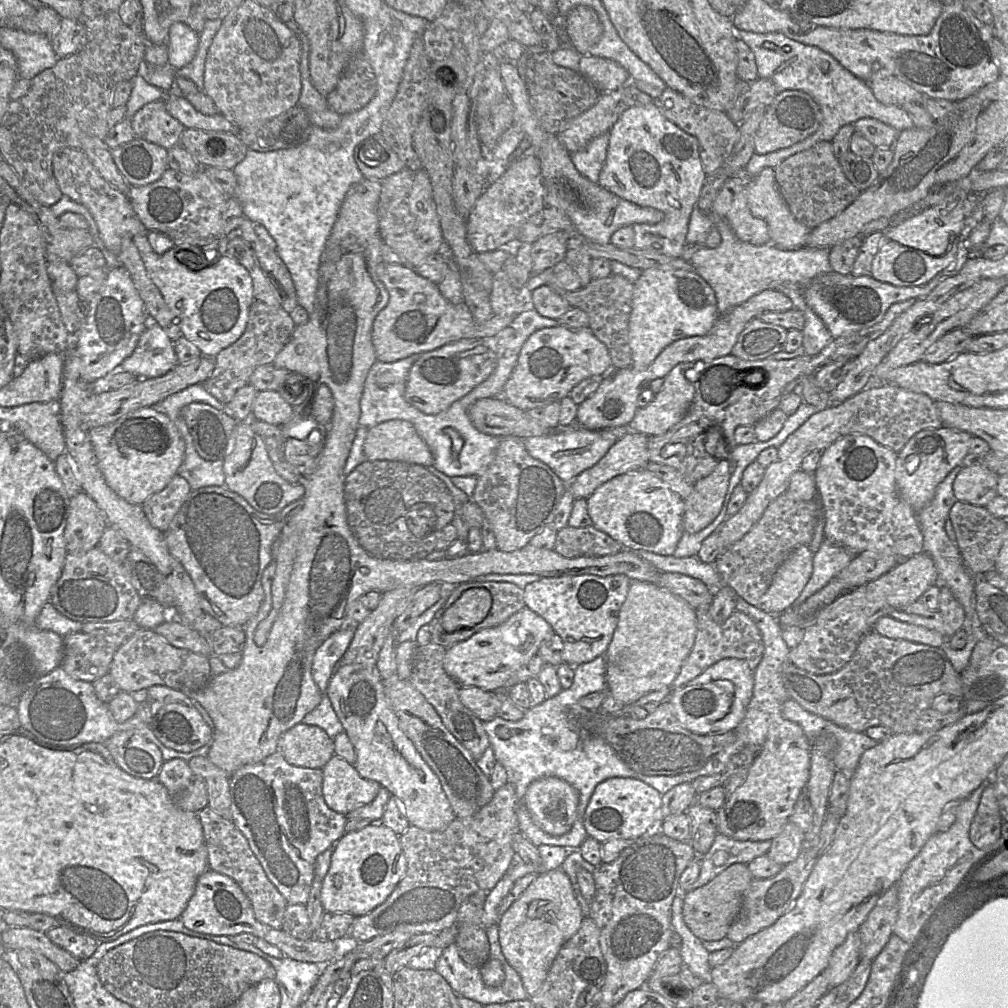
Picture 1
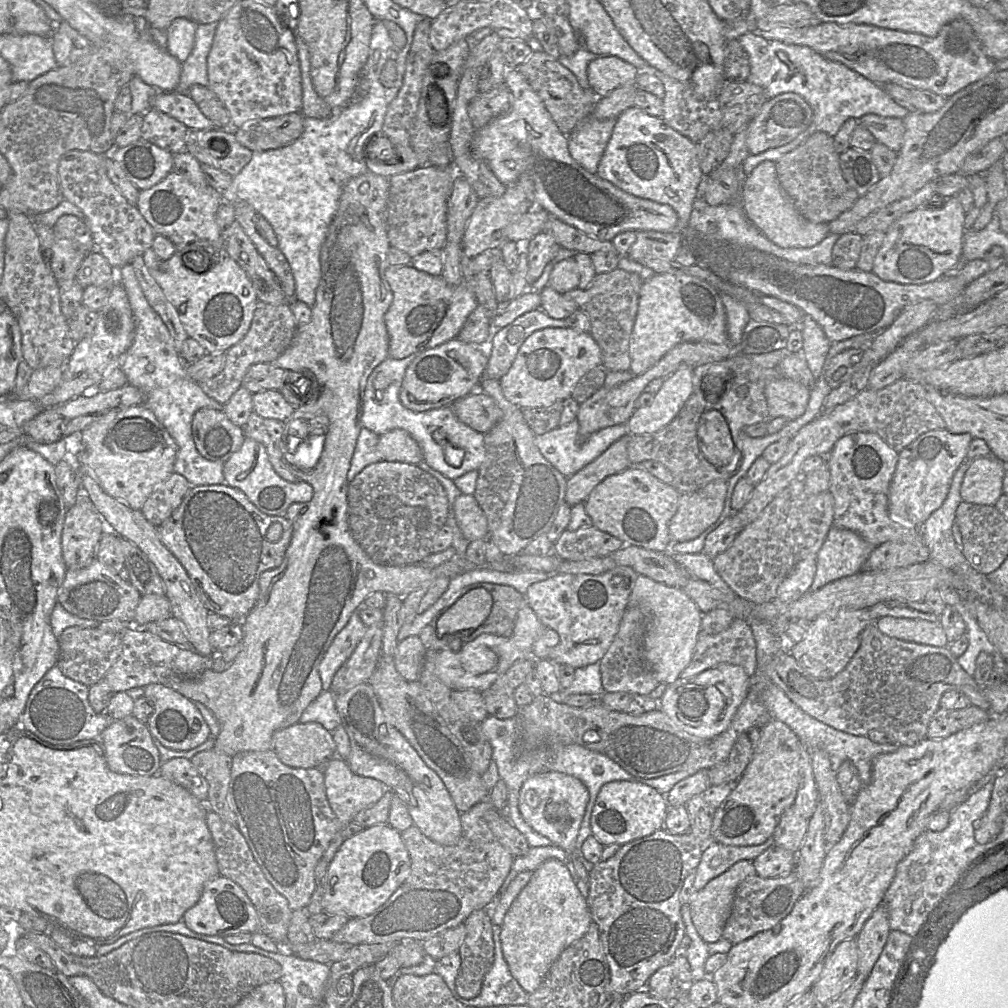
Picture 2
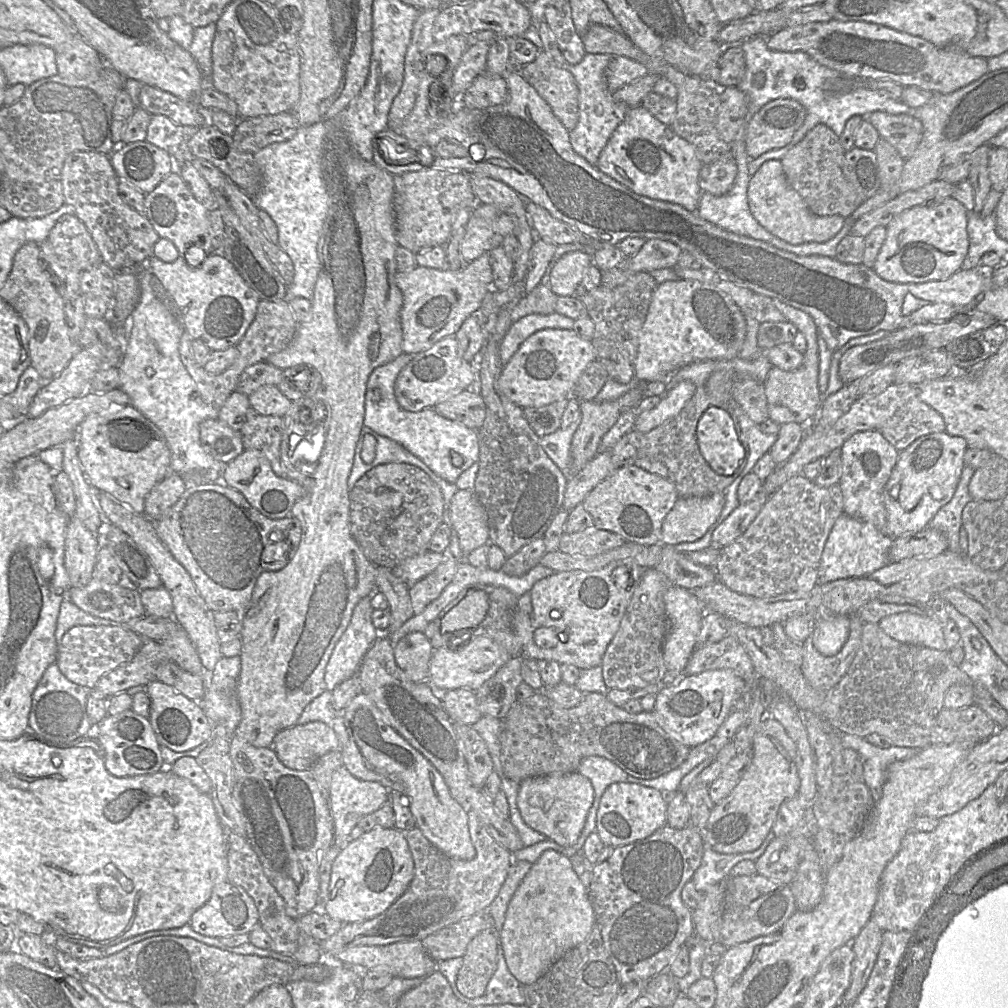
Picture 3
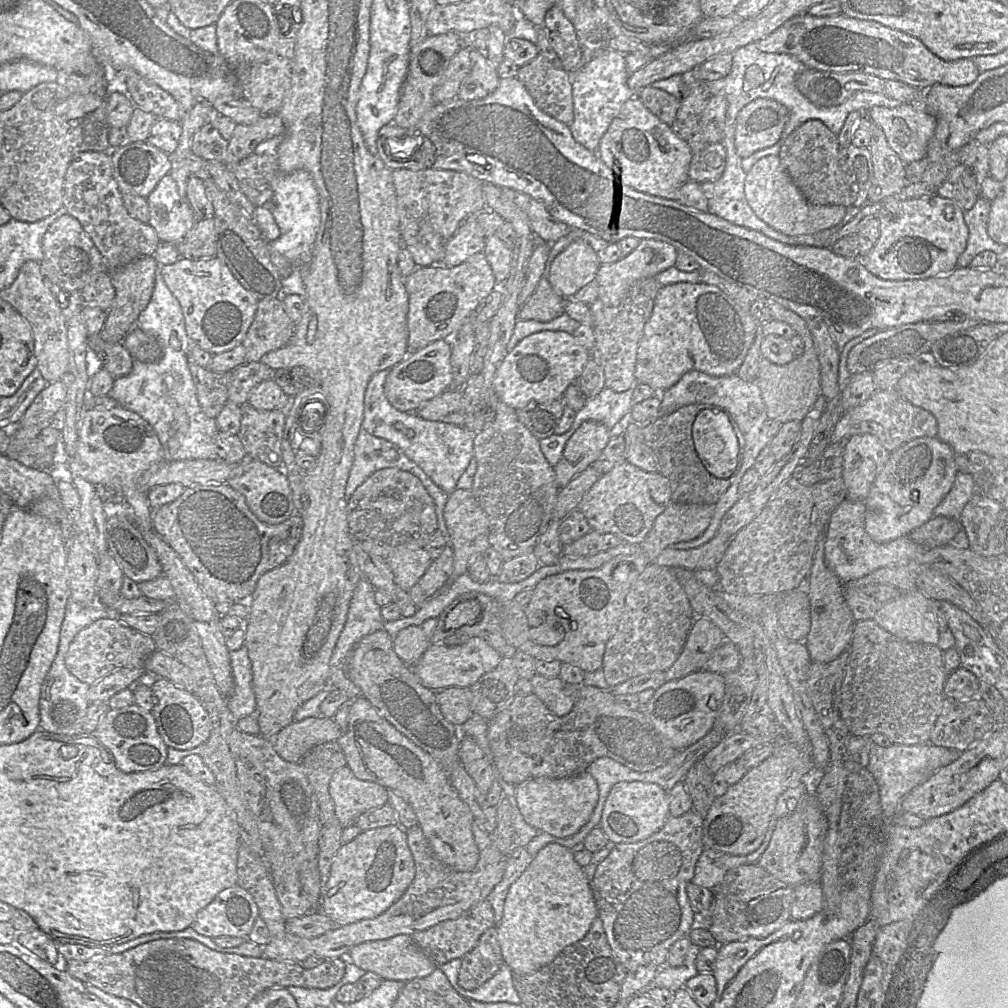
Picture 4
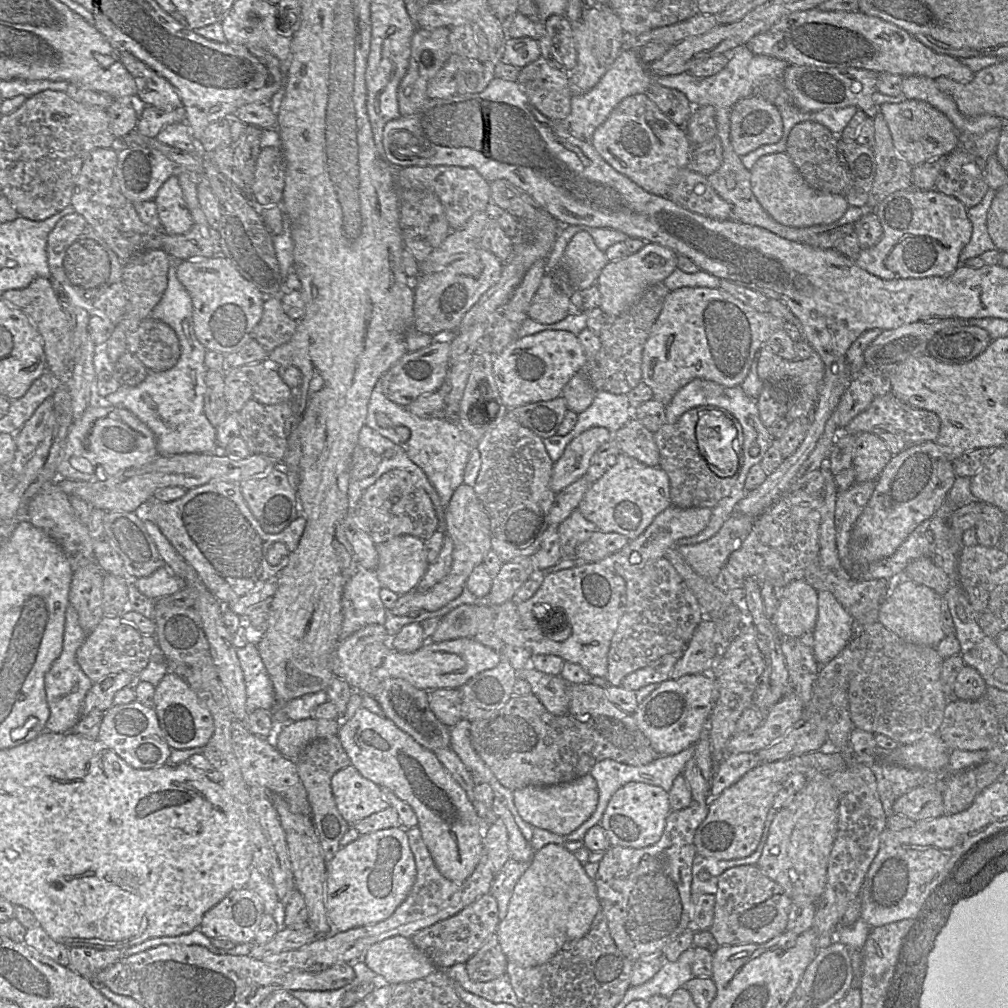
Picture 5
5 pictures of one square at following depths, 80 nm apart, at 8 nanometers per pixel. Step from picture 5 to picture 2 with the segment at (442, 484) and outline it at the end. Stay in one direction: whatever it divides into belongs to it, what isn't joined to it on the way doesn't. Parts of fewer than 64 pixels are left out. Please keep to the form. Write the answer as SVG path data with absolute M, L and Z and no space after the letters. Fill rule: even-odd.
M417 354L403 359L388 357L377 365L367 378L360 415L363 428L382 435L393 429L402 429L411 435L419 445L423 461L448 479L456 478L472 470L479 469L485 458L484 435L461 422L452 410L452 406L442 406L422 412L414 412L404 407L399 394L405 371ZM378 375L389 377L390 384L383 390L376 390L373 382Z

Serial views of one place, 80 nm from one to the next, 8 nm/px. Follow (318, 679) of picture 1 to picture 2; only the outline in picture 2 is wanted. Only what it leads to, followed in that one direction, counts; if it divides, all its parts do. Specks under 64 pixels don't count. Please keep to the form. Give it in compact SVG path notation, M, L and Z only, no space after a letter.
M358 609L354 611L347 624L334 637L319 664L319 676L322 691L329 691L337 670L349 659L356 646L363 638L367 627L359 617Z

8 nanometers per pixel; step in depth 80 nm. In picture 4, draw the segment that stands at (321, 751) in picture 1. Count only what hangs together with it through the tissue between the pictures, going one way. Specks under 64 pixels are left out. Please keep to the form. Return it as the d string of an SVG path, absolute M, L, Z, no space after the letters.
M309 717L302 721L293 721L270 740L283 760L299 763L313 747L337 741L341 733L333 718Z

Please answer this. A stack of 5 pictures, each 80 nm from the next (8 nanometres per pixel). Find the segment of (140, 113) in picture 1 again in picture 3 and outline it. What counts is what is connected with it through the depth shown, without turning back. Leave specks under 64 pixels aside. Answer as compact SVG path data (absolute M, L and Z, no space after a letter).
M152 115L145 141L173 156L178 154L182 142L196 129L177 125L164 115Z

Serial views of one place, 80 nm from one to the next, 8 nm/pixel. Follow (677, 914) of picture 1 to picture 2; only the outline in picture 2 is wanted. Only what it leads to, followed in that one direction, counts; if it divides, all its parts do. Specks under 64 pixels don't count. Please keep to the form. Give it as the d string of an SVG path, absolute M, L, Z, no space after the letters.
M682 904L681 916L685 925L685 933L691 939L686 949L685 956L692 967L693 982L708 977L705 972L705 962L710 955L707 943L699 936L691 920L688 904Z

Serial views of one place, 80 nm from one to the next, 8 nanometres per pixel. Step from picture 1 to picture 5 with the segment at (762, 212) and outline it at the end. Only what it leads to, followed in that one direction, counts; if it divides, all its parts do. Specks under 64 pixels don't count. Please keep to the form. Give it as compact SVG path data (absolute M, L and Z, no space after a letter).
M785 152L760 157L750 172L754 196L774 220L785 226L805 228L830 224L840 219L849 207L844 196L811 188Z

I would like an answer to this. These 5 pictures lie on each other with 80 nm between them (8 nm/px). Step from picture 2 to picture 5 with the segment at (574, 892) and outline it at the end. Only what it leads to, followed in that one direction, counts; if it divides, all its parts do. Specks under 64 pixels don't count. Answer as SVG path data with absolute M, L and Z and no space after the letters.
M551 843L548 844L537 852L535 852L529 868L524 872L524 874L520 877L515 888L513 890L513 894L509 901L508 911L506 917L501 920L498 924L496 934L498 937L499 944L505 956L508 959L508 962L516 963L522 967L533 967L537 965L541 965L549 961L558 951L562 949L563 946L568 944L569 942L576 941L583 936L585 936L590 930L591 924L596 916L597 912L601 909L599 898L597 895L596 886L594 880L590 878L584 870L584 864L582 864L572 852L567 850L561 844Z

